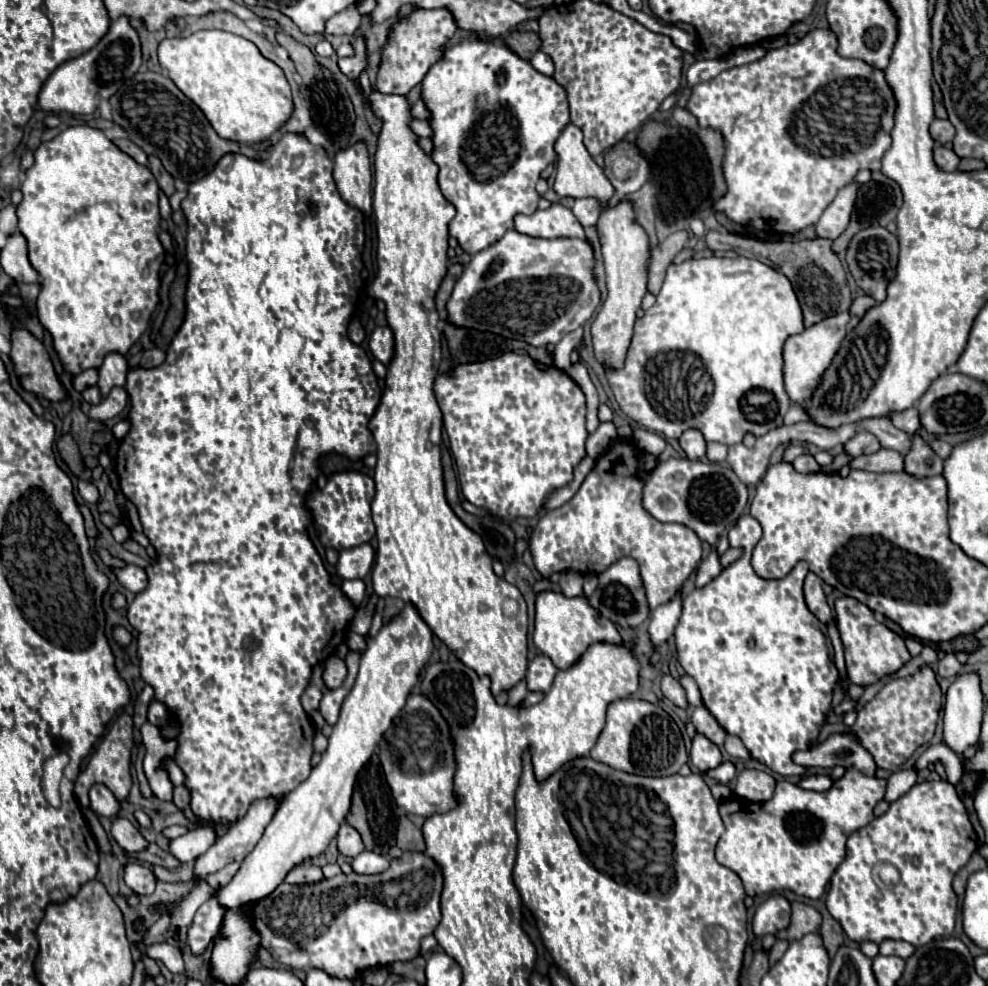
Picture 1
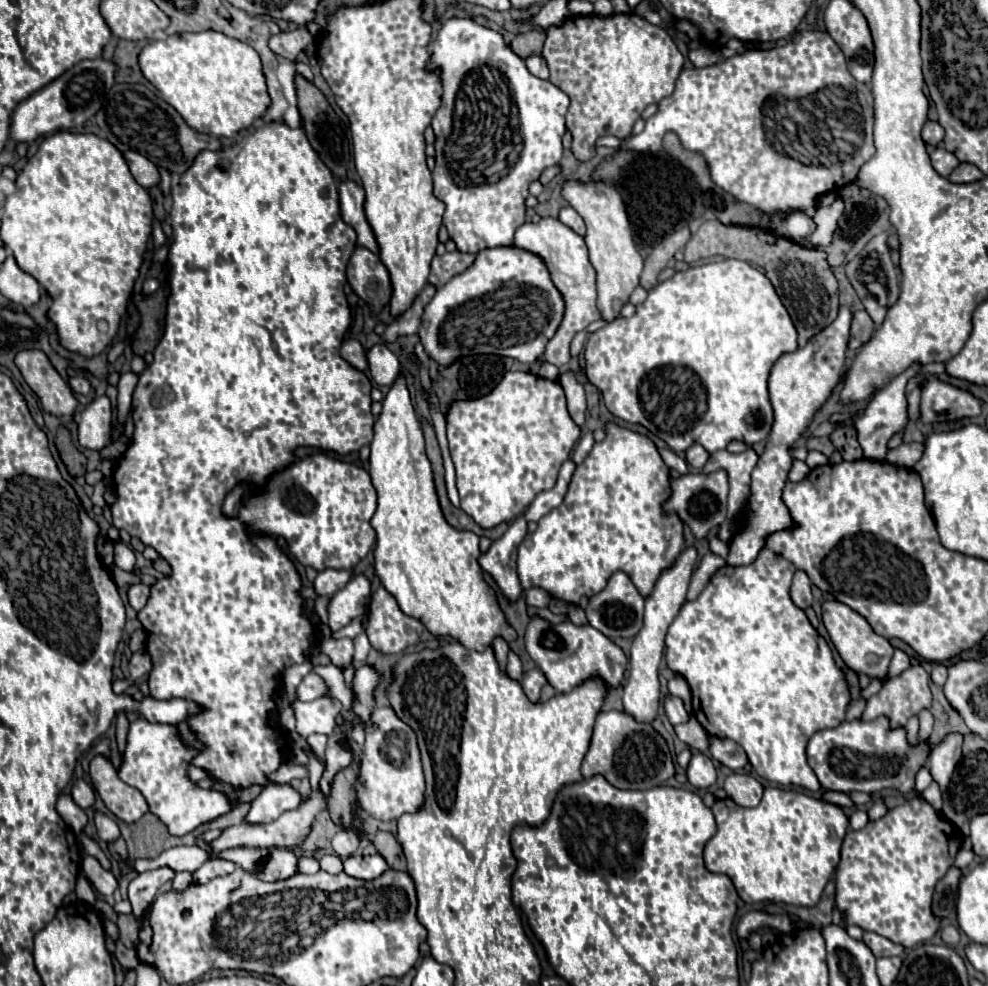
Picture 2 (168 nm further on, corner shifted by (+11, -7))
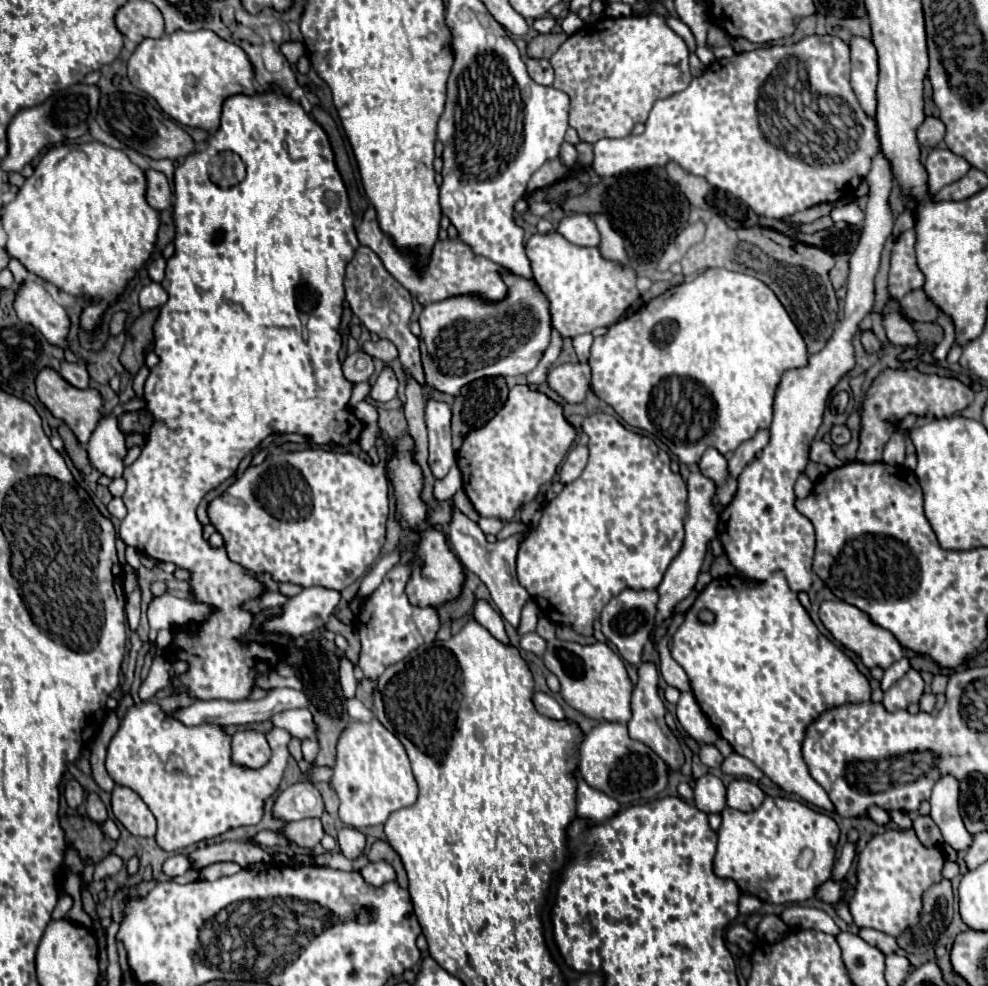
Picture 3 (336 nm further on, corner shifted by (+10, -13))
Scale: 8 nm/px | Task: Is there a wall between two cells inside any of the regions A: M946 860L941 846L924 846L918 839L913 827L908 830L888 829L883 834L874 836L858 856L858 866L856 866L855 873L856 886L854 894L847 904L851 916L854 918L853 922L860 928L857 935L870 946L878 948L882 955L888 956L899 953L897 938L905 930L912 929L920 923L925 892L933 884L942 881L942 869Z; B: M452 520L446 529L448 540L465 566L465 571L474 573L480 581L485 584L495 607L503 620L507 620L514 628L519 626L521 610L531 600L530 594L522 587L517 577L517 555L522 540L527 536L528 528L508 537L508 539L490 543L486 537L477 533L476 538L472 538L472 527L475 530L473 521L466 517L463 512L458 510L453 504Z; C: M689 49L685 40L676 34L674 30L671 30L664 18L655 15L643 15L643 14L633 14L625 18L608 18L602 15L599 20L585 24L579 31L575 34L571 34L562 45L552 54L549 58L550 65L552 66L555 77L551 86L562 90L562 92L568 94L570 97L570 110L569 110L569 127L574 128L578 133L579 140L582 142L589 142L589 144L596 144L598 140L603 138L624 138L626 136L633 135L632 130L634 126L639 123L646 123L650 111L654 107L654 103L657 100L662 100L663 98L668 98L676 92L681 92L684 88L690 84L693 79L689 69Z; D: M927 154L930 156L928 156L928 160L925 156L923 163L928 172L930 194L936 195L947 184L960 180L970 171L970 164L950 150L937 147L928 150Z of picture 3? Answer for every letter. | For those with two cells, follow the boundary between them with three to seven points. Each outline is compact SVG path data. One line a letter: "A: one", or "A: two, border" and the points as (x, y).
A: two, border (860, 929), (862, 927), (872, 927), (892, 935), (896, 939)
B: one
C: one
D: one

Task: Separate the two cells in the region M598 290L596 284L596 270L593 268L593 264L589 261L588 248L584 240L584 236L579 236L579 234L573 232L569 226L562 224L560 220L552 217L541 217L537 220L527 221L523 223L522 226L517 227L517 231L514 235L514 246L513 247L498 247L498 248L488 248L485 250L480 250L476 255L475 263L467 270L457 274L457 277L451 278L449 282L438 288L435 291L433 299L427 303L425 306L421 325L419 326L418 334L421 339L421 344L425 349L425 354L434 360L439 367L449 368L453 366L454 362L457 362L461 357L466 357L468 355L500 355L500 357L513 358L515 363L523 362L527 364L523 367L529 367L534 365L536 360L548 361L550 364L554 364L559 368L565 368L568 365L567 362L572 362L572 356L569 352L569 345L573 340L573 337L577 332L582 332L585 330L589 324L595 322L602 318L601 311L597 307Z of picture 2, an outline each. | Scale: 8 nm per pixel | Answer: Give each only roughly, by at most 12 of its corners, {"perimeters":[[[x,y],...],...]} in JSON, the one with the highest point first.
{"perimeters":[[[557,217],[517,227],[514,246],[542,258],[565,310],[542,360],[573,360],[577,332],[602,318],[584,236]],[[480,250],[418,334],[468,355],[542,360],[565,310],[542,258]]]}

